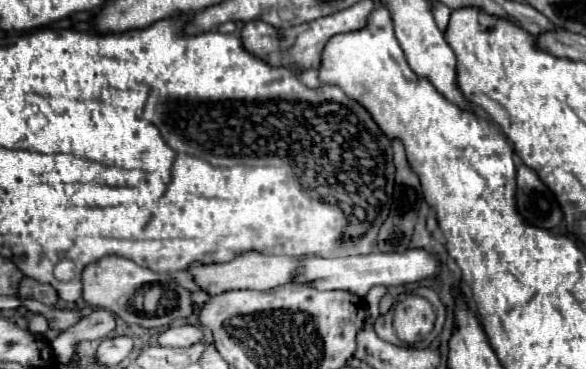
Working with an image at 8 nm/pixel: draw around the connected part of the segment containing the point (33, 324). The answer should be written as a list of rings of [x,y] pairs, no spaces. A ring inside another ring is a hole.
[[[33,316],[31,320],[29,320],[29,330],[33,332],[33,334],[43,334],[43,332],[47,332],[49,330],[49,320],[45,318],[45,316]]]

